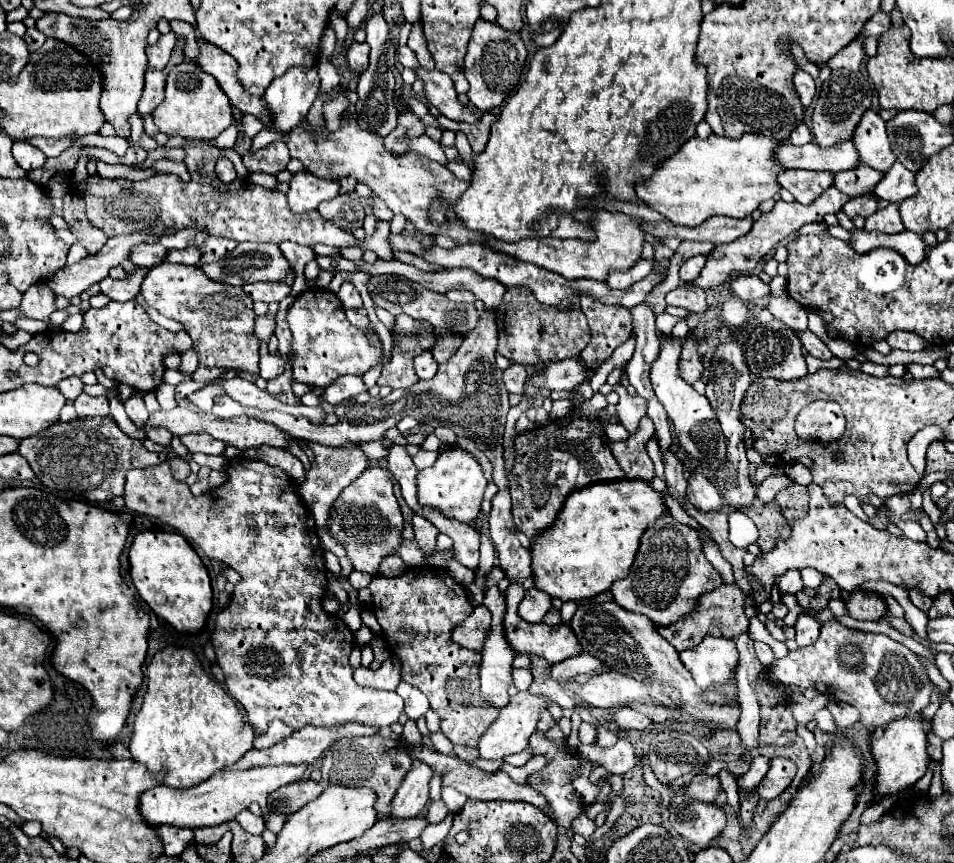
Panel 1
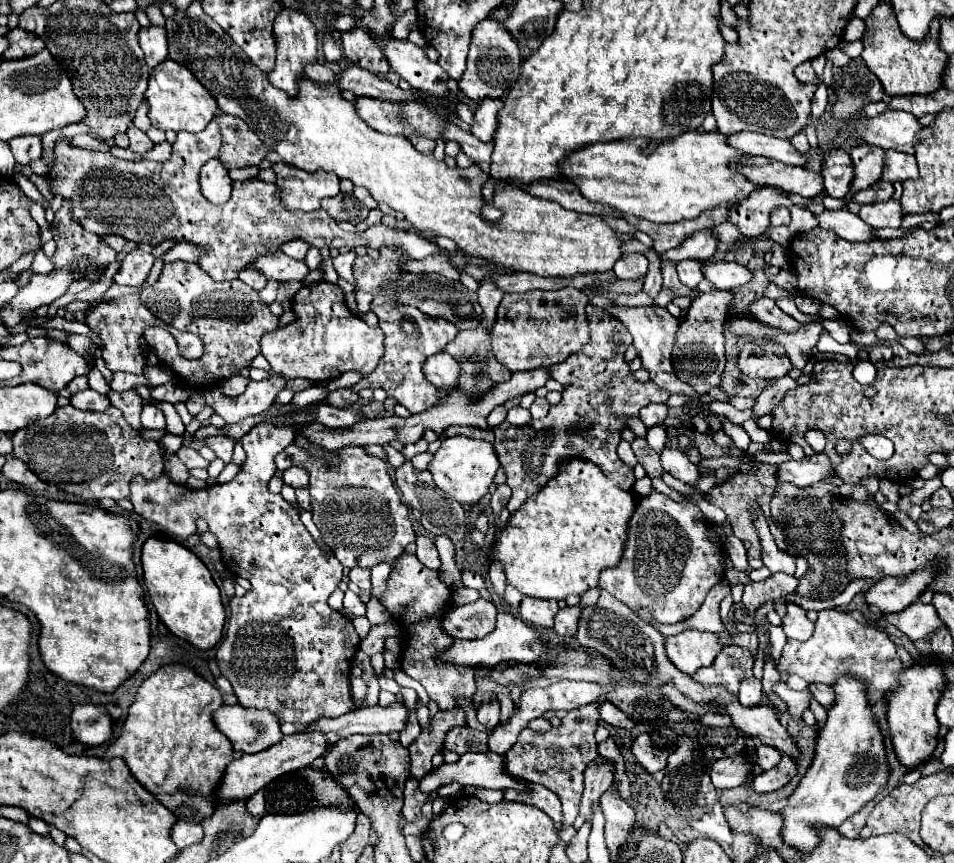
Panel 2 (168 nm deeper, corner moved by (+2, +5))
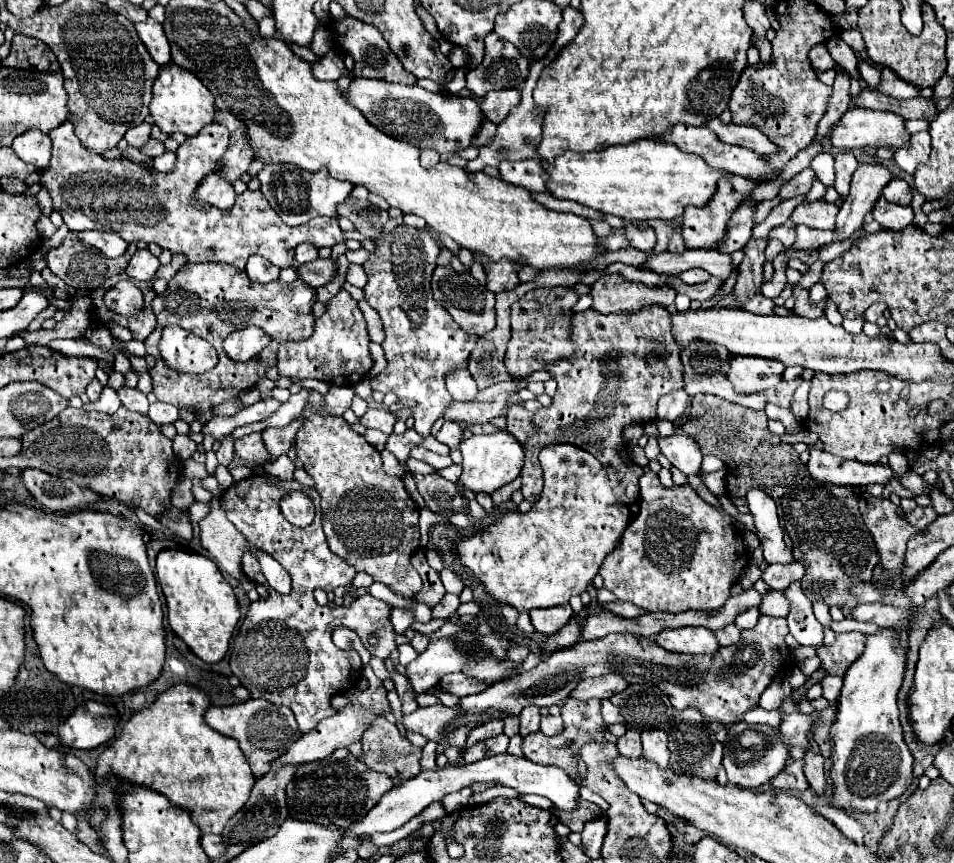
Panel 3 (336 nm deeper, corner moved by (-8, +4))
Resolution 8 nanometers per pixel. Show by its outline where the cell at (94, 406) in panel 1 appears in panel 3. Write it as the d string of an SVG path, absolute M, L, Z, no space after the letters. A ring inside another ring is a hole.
M105 387L105 389L103 389L99 401L83 405L83 409L89 409L89 411L95 409L95 411L103 411L103 413L109 413L109 415L115 413L119 407L121 407L121 399L117 397L117 391L111 389L111 387Z

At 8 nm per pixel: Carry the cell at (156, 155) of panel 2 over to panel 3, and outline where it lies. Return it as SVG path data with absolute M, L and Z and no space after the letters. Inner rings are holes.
M166 151L161 155L161 157L157 157L157 159L153 159L153 167L157 169L157 171L163 171L163 173L169 173L169 171L173 171L173 165L176 162L176 154L173 152Z

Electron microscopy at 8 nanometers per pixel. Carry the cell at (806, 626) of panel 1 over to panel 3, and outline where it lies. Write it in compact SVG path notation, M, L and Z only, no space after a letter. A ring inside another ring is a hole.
M793 581L785 589L785 597L791 605L787 621L789 621L789 633L801 643L801 645L821 645L823 643L823 625L815 619L811 601L801 591L801 583Z

